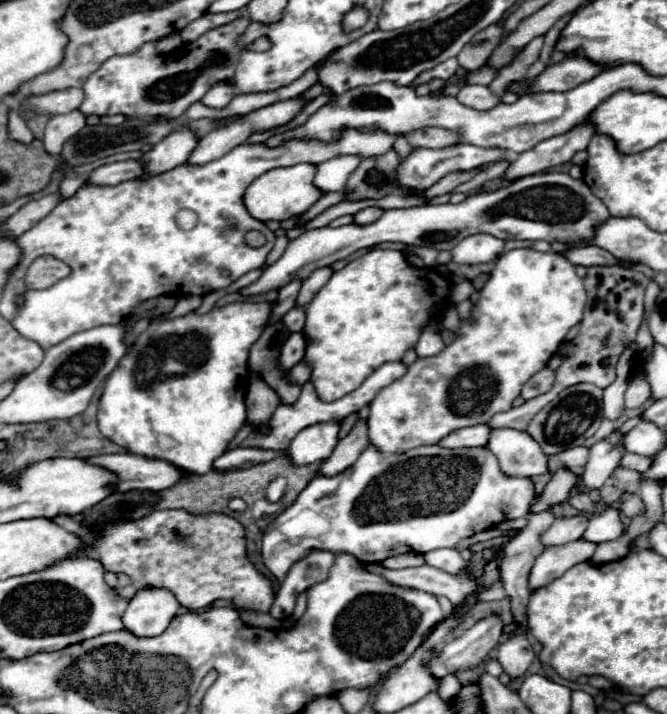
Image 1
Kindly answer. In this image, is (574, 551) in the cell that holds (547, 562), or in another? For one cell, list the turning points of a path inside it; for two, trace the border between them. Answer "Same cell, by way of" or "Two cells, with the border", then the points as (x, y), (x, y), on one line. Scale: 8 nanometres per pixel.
Same cell, by way of (561, 562)

